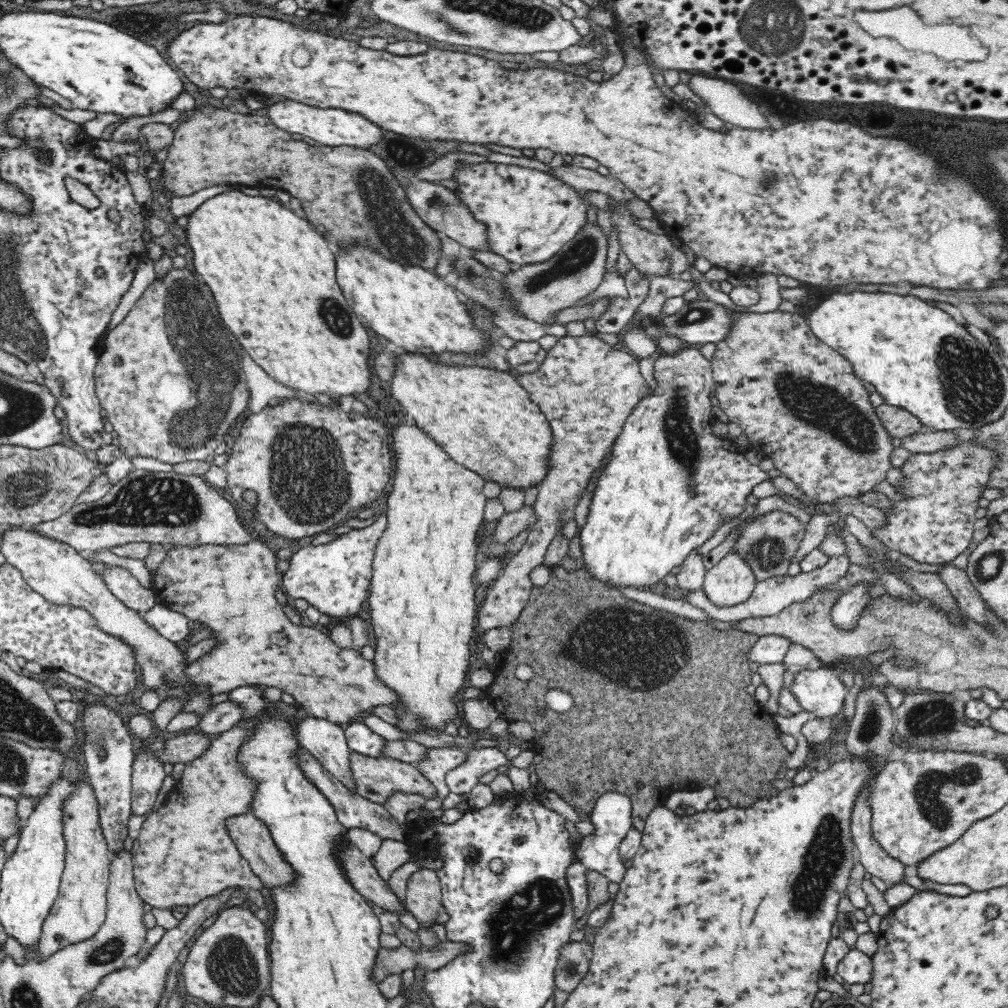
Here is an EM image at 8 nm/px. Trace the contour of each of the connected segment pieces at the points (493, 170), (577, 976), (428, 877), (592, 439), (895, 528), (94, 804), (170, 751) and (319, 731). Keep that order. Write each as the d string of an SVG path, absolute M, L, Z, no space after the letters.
M486 161L466 165L455 172L453 179L459 182L455 193L460 200L470 209L476 220L487 226L490 250L512 262L515 267L546 262L572 240L582 226L587 224L588 205L578 195L578 190L544 172Z
M586 941L570 942L561 948L555 971L555 985L569 994L589 972L593 946Z
M420 868L409 876L406 886L405 909L408 909L422 925L417 932L422 945L434 947L441 944L431 928L437 923L435 919L443 908L438 875L436 872Z
M586 334L583 336L568 335L558 339L558 342L548 350L546 358L538 369L530 373L518 373L514 375L514 379L530 393L531 399L546 415L547 422L550 423L551 430L554 432L554 454L550 456L546 480L540 485L538 499L532 506L537 516L536 524L529 530L522 550L505 564L499 577L487 590L488 593L474 628L476 638L483 638L486 631L491 628L514 625L517 618L523 616L534 587L528 574L533 568L544 563L549 544L568 521L574 520L578 503L584 498L586 490L590 488L590 482L597 482L596 476L608 461L609 452L622 433L623 424L629 418L634 406L649 391L634 355L626 353L618 346L608 345L595 335Z
M970 441L933 454L914 453L901 468L908 476L902 492L908 498L895 502L895 511L885 513L887 525L874 529L873 535L890 551L898 550L916 562L942 565L955 560L970 546L976 522L974 512L996 462L993 452Z
M71 763L69 774L74 792L62 802L62 835L66 841L64 870L59 892L50 914L42 926L42 936L35 948L34 958L38 963L46 962L58 950L70 944L90 939L103 924L107 910L109 886L109 851L99 819L99 802L86 772Z
M187 733L176 734L165 742L166 749L158 752L159 761L163 764L176 764L176 762L190 762L202 756L213 740L208 734Z
M299 714L293 728L299 744L312 753L326 770L356 792L350 773L350 749L341 725L325 718Z

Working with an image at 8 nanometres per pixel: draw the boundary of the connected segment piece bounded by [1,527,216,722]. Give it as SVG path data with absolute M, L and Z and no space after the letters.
M8 529L3 534L1 554L7 564L20 571L26 584L38 594L41 594L51 605L70 605L82 608L96 621L98 629L132 647L136 665L138 665L138 682L144 685L144 690L151 690L164 700L185 700L180 710L176 712L194 713L197 722L201 721L216 706L213 704L214 693L209 690L209 684L193 682L187 674L190 664L186 657L186 648L183 643L170 642L155 628L152 628L143 617L143 613L129 608L107 587L99 572L90 562L87 562L72 547L60 541L54 541L34 531L26 529Z

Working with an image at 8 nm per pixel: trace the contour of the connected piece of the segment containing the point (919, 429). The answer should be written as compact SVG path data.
M888 403L881 404L875 408L878 419L892 438L904 439L912 434L922 433L928 429L920 423L918 417L898 406Z

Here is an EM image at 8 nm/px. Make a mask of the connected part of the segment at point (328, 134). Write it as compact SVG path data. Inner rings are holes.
M294 100L277 102L266 108L270 120L290 134L301 134L318 141L321 145L331 147L349 146L358 149L372 148L382 140L382 128L370 122L360 114L346 112L342 109L323 109L308 106Z

